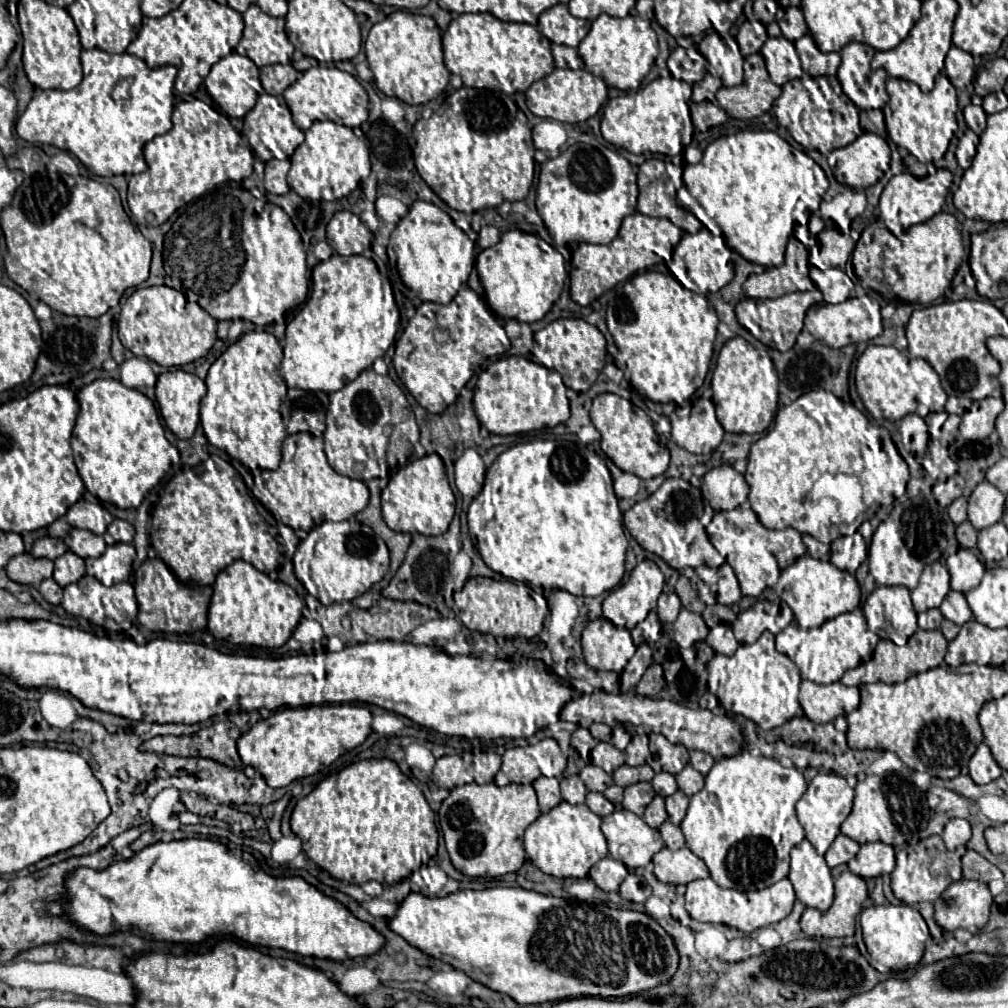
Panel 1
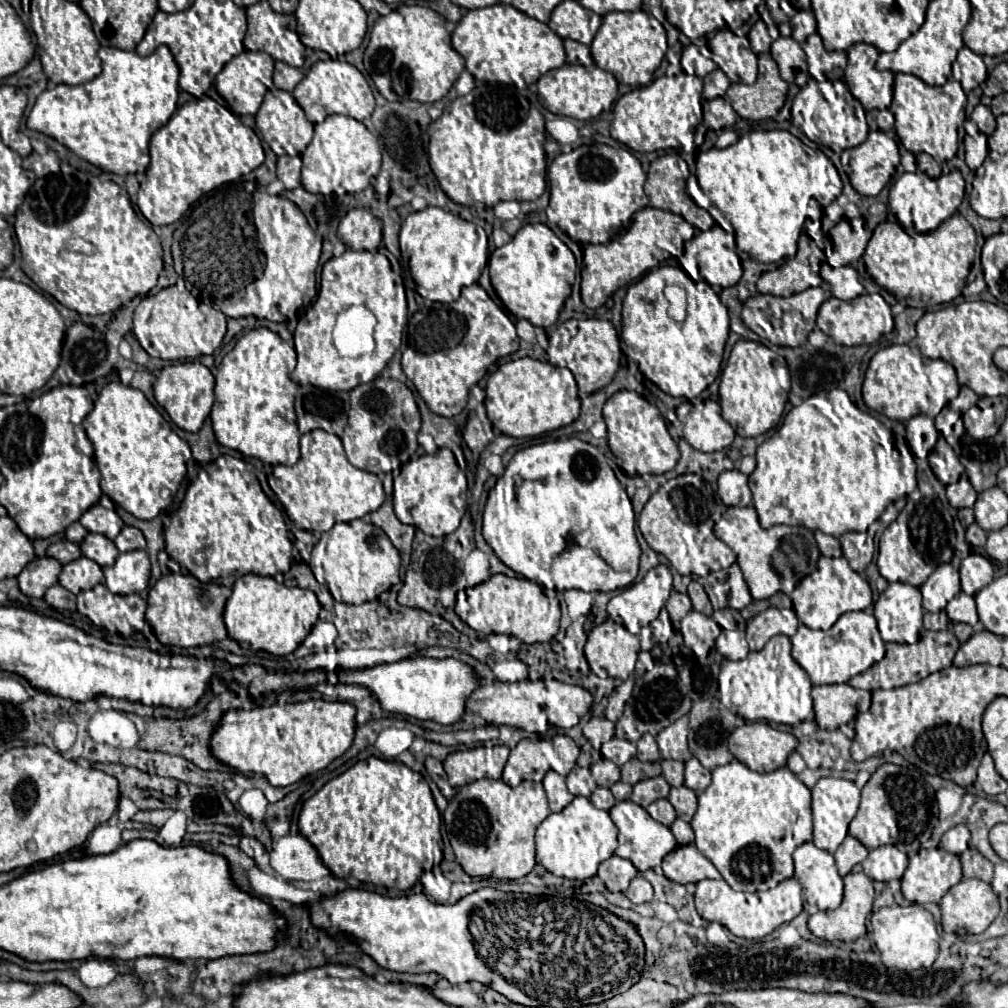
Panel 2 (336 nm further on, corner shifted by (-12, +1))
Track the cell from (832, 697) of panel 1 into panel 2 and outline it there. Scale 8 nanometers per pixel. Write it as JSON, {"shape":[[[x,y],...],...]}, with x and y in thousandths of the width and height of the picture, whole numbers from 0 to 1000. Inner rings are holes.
{"shape":[[[842,679],[807,681],[805,692],[809,698],[809,716],[816,724],[828,724],[864,700],[864,687]]]}

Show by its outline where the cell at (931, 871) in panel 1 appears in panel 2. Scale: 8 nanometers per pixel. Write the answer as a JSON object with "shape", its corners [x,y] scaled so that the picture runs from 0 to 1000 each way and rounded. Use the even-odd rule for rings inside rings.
{"shape":[[[914,841],[902,849],[902,859],[894,871],[894,883],[898,893],[908,897],[932,895],[941,881],[955,871],[953,855],[949,847],[936,841]]]}

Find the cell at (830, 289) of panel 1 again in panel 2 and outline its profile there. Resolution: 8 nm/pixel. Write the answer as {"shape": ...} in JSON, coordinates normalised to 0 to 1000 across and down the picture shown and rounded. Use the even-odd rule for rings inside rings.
{"shape":[[[816,262],[814,276],[824,282],[824,292],[832,298],[846,298],[858,290],[858,286],[852,280],[850,270],[844,264],[824,266],[822,262]]]}

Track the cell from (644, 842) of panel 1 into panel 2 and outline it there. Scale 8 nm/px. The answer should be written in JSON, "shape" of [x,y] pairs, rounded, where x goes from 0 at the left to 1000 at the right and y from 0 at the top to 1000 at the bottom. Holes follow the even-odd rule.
{"shape":[[[626,794],[612,796],[608,800],[608,804],[604,804],[604,808],[606,808],[606,813],[610,815],[610,819],[614,821],[614,841],[610,843],[610,847],[626,853],[634,865],[640,865],[644,861],[652,861],[658,855],[658,851],[666,843],[672,841],[672,833],[666,827],[666,823],[662,819],[656,819],[656,815],[644,812],[642,804],[638,804],[630,796],[626,796]]]}

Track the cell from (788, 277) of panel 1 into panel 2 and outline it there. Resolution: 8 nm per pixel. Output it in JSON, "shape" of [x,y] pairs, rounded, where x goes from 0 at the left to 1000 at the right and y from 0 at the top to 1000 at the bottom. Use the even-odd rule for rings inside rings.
{"shape":[[[799,232],[792,237],[790,253],[782,257],[767,270],[755,272],[751,288],[755,292],[785,294],[799,286],[811,285],[815,281],[813,266],[819,260],[817,250]]]}

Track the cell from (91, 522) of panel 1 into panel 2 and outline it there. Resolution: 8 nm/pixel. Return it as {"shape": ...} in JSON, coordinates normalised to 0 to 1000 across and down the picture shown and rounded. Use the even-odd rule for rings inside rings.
{"shape":[[[94,500],[90,502],[80,514],[78,518],[88,526],[88,528],[96,528],[96,530],[102,530],[106,534],[114,534],[120,527],[122,522],[122,516],[116,512],[114,506],[108,506],[108,504],[102,504],[100,500]]]}

